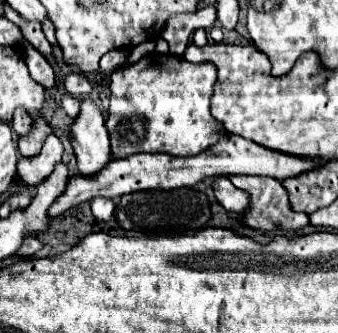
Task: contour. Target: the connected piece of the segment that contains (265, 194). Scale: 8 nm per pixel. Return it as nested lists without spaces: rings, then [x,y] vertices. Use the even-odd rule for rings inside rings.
[[[232,175],[229,179],[236,188],[250,194],[250,210],[244,214],[248,226],[258,230],[298,230],[308,224],[308,214],[292,210],[282,182],[266,176]]]

